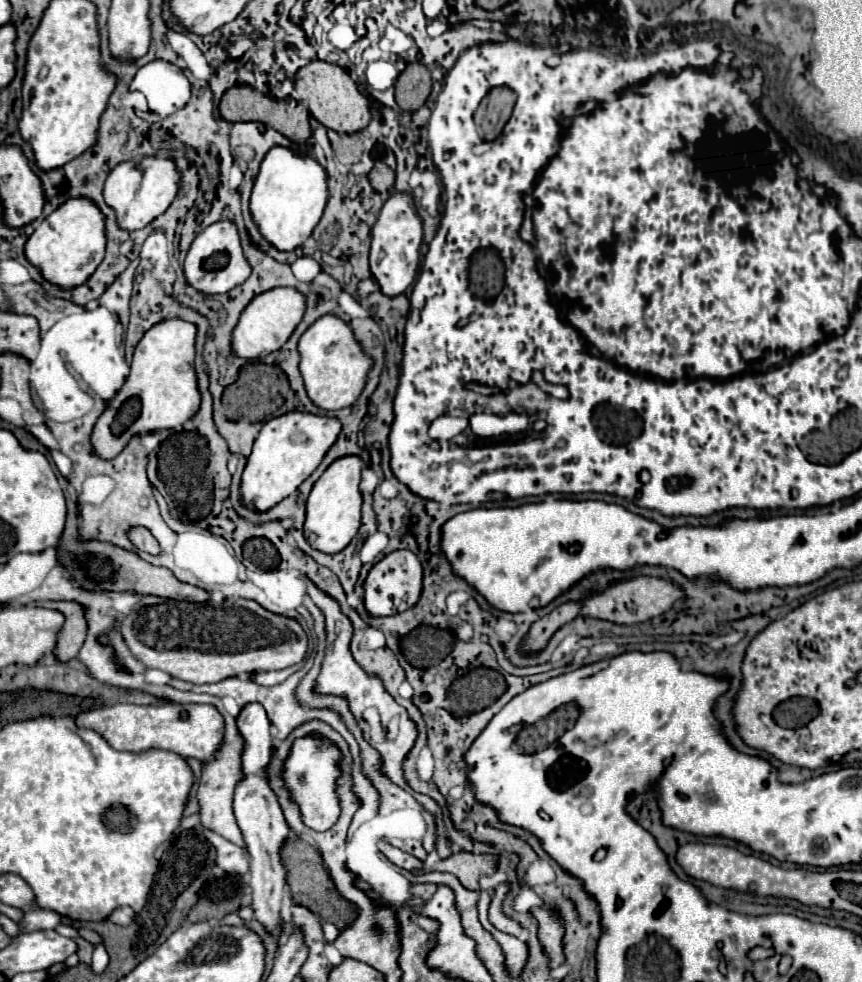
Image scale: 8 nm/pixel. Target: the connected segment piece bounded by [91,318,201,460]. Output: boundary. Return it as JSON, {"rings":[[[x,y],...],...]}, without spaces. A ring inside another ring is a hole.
{"rings":[[[167,318],[165,322],[155,324],[151,330],[145,332],[145,336],[135,348],[131,372],[123,388],[107,404],[105,412],[99,416],[93,428],[91,446],[95,456],[103,460],[113,460],[133,436],[179,428],[197,412],[201,394],[197,390],[197,376],[193,370],[195,332],[197,328],[193,324],[183,322],[179,318]],[[129,400],[135,400],[139,408],[131,410],[131,414],[125,416],[125,402]]]}

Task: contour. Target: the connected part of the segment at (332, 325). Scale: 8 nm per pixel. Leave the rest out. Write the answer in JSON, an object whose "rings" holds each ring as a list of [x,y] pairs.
{"rings":[[[331,314],[321,316],[303,332],[297,348],[301,356],[299,372],[303,376],[309,400],[321,410],[341,410],[353,406],[367,382],[371,358],[363,354],[361,344],[355,340],[349,324]]]}

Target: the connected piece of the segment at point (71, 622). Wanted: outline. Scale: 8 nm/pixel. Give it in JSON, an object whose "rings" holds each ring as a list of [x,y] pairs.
{"rings":[[[37,602],[37,606],[59,610],[65,616],[63,628],[59,630],[59,640],[55,642],[53,656],[59,662],[69,662],[77,658],[85,642],[85,634],[87,634],[87,622],[83,616],[83,608],[77,602]]]}

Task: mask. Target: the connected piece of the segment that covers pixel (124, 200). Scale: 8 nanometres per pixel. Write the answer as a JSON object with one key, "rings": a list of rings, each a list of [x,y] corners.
{"rings":[[[151,156],[137,162],[123,162],[115,166],[105,180],[103,198],[105,198],[105,204],[115,210],[117,226],[121,230],[141,230],[169,208],[169,204],[177,194],[179,182],[181,182],[181,176],[175,170],[173,160]]]}

